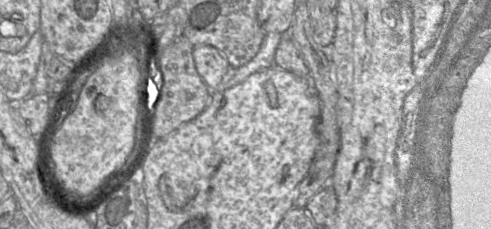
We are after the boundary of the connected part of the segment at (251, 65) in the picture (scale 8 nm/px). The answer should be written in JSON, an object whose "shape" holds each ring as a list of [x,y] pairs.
{"shape":[[[288,32],[285,34],[266,34],[257,54],[248,63],[237,68],[235,75],[230,81],[228,81],[226,84],[221,83],[218,89],[213,91],[224,91],[226,89],[230,89],[243,82],[253,73],[273,66],[276,49],[283,36],[288,36]]]}

